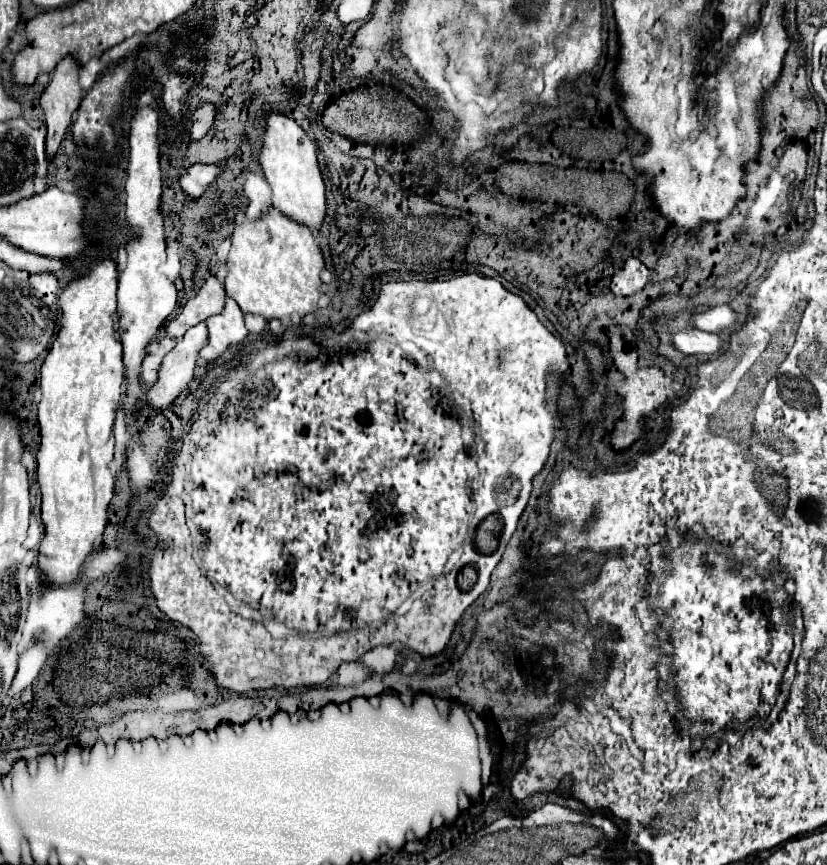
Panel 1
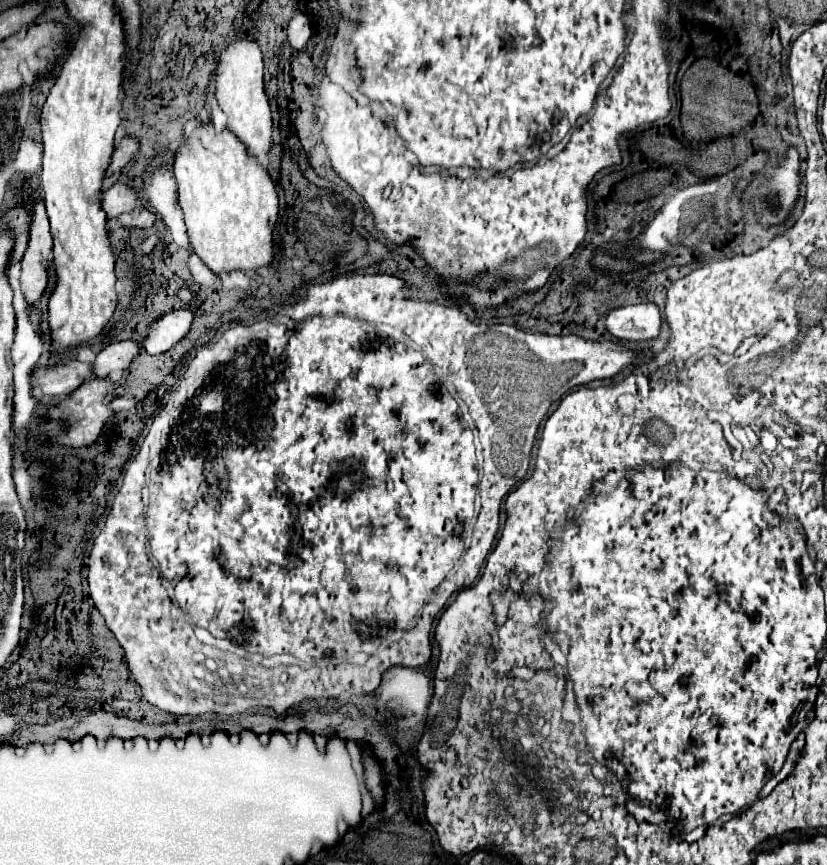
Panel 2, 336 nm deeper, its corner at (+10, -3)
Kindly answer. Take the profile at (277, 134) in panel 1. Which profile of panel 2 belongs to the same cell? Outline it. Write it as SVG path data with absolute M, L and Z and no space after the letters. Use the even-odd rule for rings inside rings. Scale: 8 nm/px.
M238 39L230 43L218 55L218 67L214 73L216 101L228 119L228 129L256 155L262 165L268 163L268 151L272 147L272 111L264 93L262 51L254 39Z

